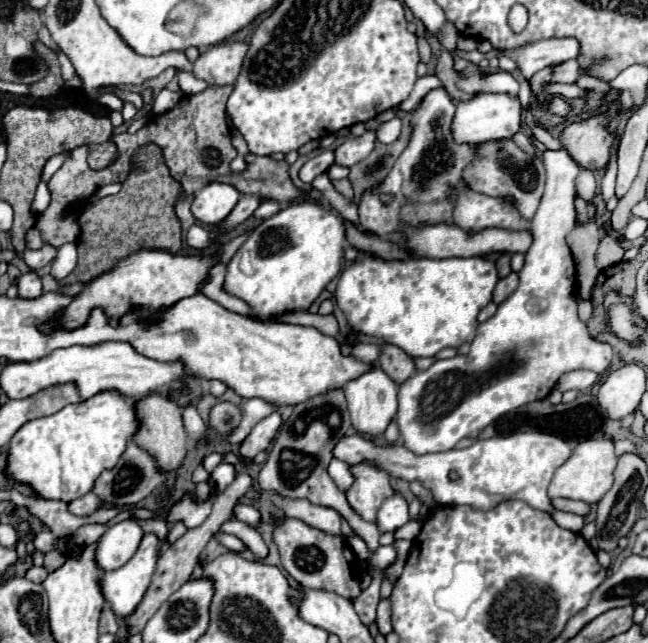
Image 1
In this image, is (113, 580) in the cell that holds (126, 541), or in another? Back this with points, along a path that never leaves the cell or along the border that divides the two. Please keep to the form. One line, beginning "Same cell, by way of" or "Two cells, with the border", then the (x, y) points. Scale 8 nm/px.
Two cells, with the border (106, 572), (114, 571), (125, 565), (137, 552), (143, 537), (146, 535)

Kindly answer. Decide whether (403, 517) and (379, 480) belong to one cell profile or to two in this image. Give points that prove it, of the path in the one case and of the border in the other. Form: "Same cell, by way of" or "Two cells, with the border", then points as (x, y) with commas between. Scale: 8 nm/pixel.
Two cells, with the border (377, 524), (377, 513), (378, 510), (381, 508), (382, 502), (385, 501), (386, 498), (392, 497), (396, 492)

